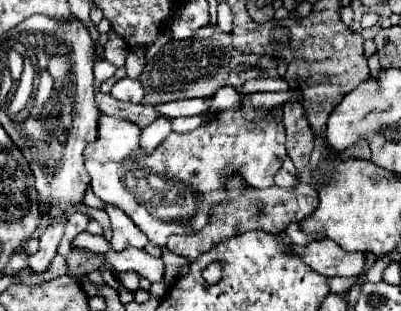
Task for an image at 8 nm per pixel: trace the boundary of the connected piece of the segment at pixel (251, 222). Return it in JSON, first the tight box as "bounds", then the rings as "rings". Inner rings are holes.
{"bounds":[167,173,317,261],"rings":[[[237,173],[231,175],[225,181],[225,191],[229,195],[229,201],[219,203],[217,207],[213,207],[213,213],[209,215],[207,225],[201,231],[195,231],[191,235],[173,235],[167,241],[167,249],[173,251],[175,255],[187,257],[189,261],[195,261],[201,253],[209,251],[213,247],[213,243],[223,241],[227,237],[233,237],[237,233],[245,233],[245,231],[255,231],[261,229],[265,233],[271,235],[279,235],[285,231],[285,227],[293,221],[301,221],[303,217],[307,217],[315,207],[317,207],[317,191],[307,185],[307,183],[299,183],[297,189],[283,189],[277,185],[271,185],[267,189],[257,189],[257,187],[249,187],[245,183],[245,179]]]}

